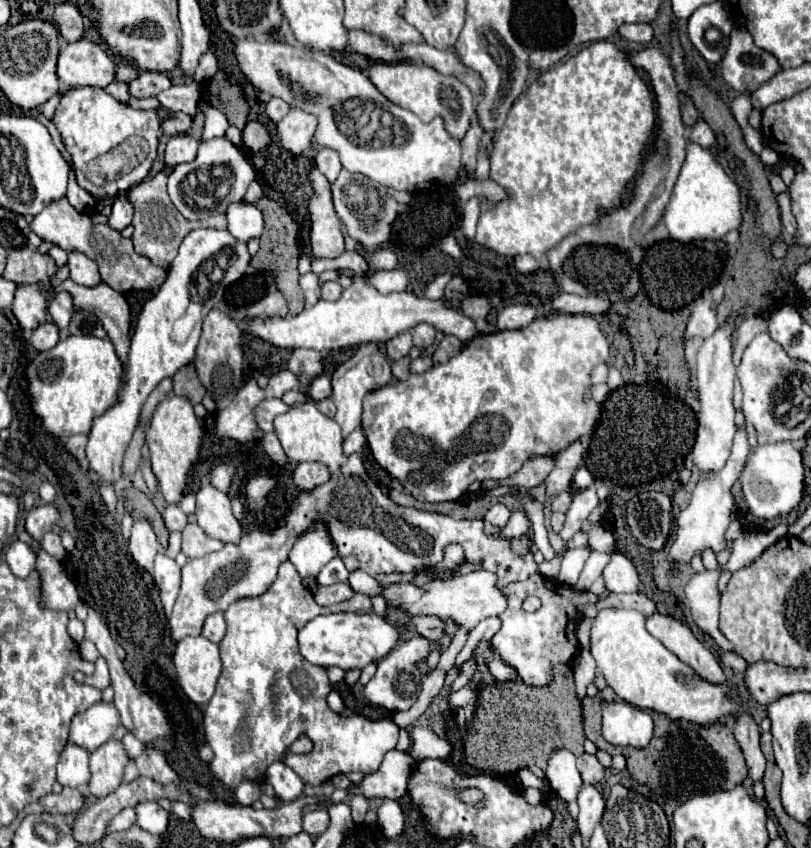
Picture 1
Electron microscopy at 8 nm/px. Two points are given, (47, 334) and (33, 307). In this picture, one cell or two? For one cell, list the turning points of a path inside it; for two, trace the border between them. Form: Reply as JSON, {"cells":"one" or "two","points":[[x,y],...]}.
{"cells":"two","points":[[28,334],[32,331],[35,331],[42,323],[47,323],[48,321],[50,321]]}

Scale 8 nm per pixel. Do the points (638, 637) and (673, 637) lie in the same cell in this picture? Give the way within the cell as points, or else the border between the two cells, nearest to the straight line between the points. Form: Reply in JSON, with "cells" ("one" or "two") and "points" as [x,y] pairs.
{"cells":"two","points":[[645,616],[646,631],[652,637],[659,639],[666,649],[672,651],[684,663],[692,667],[700,677],[712,683],[727,682]]}

